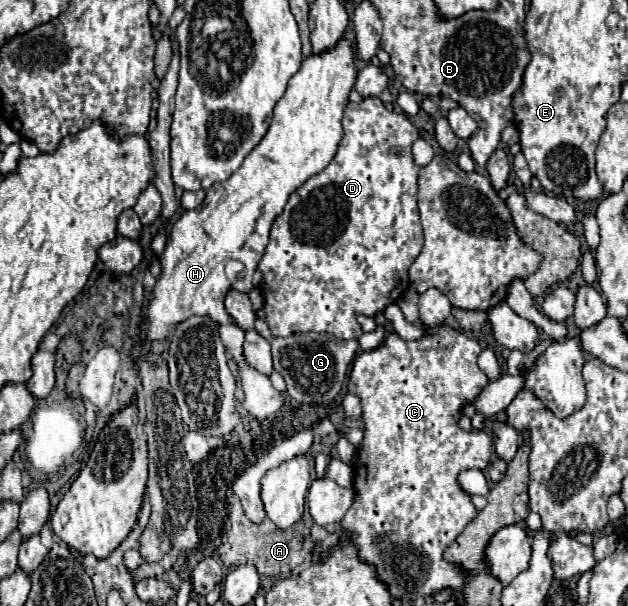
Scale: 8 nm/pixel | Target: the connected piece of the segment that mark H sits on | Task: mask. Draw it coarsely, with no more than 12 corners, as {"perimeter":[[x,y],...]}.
{"perimeter":[[354,49],[306,57],[264,139],[184,211],[134,363],[253,288],[290,193],[332,161]]}

